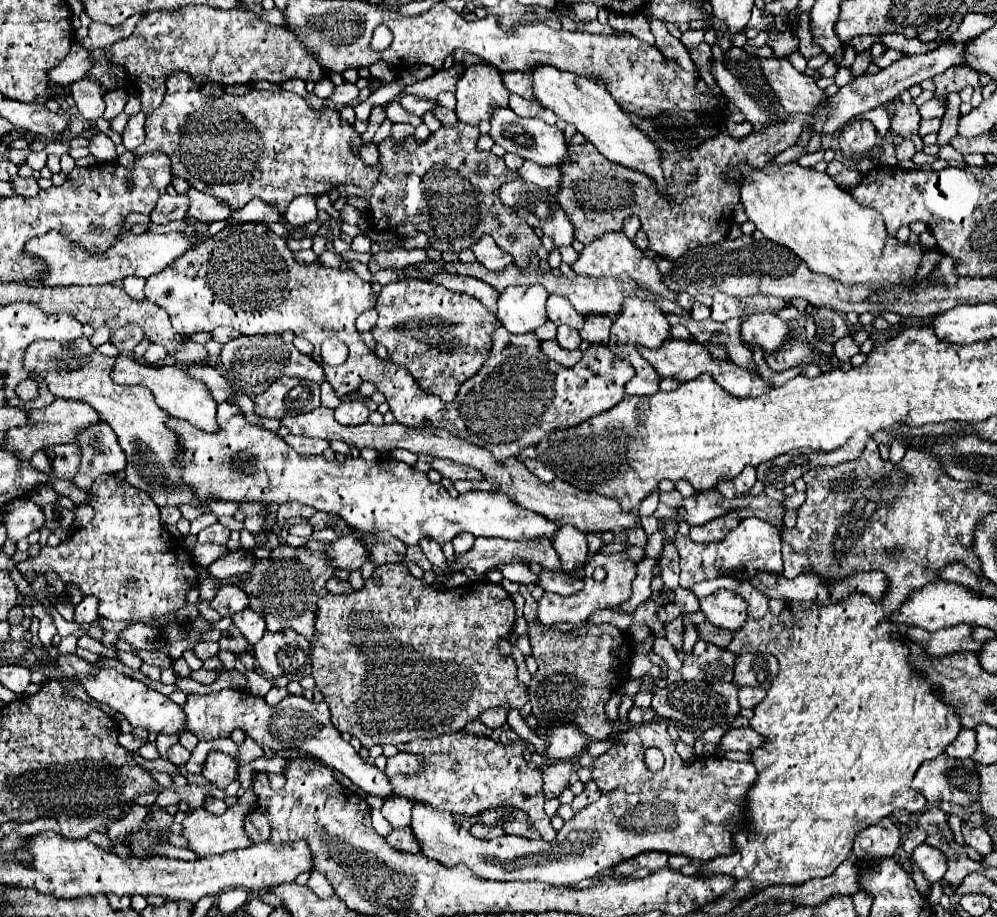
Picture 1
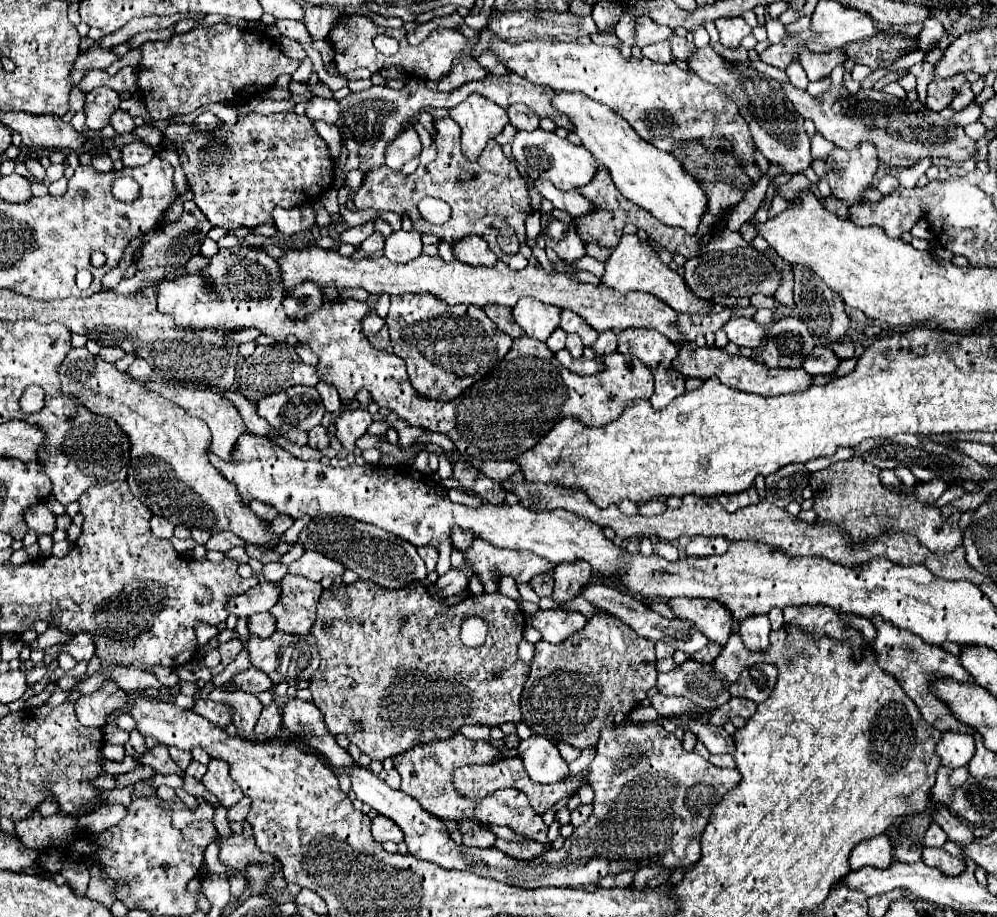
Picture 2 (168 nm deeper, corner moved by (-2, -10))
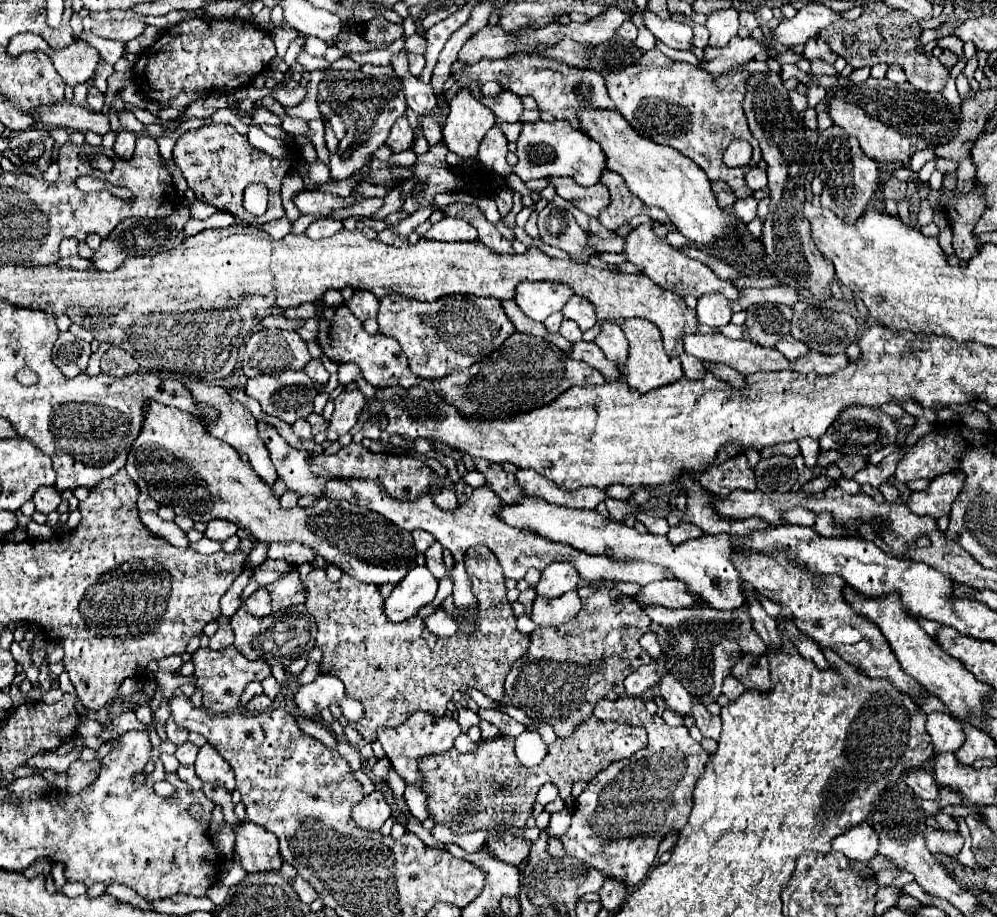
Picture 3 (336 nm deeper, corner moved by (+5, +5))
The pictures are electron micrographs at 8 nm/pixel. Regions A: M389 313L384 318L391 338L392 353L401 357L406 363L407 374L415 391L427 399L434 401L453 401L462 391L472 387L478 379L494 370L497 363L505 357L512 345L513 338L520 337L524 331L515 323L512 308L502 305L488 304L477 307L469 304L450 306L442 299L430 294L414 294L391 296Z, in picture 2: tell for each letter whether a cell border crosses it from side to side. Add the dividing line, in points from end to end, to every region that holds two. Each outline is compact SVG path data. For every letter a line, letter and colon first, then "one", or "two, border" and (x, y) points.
A: two, border (482, 307), (484, 314), (493, 325), (512, 338)

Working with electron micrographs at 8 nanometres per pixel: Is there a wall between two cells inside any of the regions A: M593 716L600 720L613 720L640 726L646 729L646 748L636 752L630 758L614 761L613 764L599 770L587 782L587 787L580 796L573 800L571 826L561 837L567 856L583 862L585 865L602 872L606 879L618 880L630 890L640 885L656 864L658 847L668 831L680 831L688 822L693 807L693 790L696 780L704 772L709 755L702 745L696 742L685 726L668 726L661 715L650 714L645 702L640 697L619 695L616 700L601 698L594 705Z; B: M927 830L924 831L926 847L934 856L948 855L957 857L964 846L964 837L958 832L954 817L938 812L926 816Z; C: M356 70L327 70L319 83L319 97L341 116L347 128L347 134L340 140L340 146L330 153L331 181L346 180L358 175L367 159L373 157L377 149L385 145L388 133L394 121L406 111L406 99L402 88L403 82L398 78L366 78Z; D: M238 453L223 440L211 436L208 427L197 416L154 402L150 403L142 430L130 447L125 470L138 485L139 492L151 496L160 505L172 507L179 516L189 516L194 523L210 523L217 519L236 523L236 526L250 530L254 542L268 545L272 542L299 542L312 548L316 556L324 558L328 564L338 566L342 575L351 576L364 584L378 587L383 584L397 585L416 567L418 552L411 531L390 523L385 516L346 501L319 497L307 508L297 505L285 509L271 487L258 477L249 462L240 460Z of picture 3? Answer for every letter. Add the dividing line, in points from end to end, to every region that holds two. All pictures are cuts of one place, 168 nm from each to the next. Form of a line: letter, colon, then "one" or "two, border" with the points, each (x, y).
A: one
B: two, border (927, 827), (942, 830), (956, 831)
C: one
D: one

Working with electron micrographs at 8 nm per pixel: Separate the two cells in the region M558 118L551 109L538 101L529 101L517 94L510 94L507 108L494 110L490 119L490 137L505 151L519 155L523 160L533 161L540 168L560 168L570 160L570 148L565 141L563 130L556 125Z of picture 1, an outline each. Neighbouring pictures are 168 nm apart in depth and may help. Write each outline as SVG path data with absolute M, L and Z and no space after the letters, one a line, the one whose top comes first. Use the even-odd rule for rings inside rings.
M510 94L508 107L511 108L516 115L519 115L519 117L537 118L545 121L548 125L554 125L558 120L551 109L546 109L546 107L540 105L536 100L529 101L517 94Z
M509 107L495 109L490 123L490 137L495 144L501 145L509 153L519 155L523 160L533 161L540 168L560 168L570 160L568 142L563 137L563 130L556 124L548 125L537 118L519 117Z

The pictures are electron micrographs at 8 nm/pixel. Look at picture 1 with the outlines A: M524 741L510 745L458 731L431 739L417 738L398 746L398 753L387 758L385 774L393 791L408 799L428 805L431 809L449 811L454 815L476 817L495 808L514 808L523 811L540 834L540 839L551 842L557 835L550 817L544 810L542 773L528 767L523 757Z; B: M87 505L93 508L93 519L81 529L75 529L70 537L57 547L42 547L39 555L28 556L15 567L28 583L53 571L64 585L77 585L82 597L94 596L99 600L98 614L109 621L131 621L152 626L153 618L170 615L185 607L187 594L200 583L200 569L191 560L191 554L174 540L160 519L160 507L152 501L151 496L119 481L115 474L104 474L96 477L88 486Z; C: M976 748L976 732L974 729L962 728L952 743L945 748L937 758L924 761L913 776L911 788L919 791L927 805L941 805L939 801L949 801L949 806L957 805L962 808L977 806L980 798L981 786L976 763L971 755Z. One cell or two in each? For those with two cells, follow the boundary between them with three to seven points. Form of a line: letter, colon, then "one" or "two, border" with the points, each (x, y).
A: two, border (398, 752), (418, 754), (421, 757), (421, 766), (411, 775), (396, 774), (390, 780)
B: one
C: two, border (943, 752), (953, 758), (970, 758)

